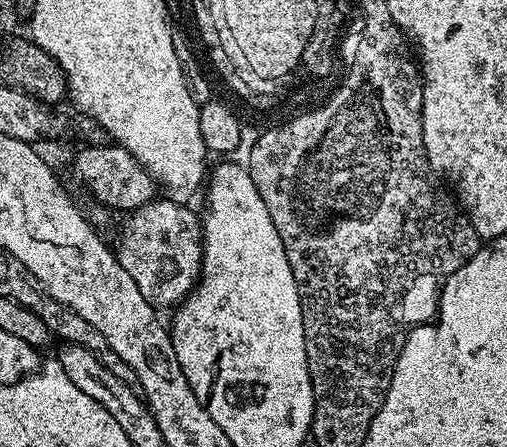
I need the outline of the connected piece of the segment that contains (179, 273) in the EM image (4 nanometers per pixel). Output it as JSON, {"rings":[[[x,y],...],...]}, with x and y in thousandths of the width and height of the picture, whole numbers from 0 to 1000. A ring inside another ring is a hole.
{"rings":[[[306,441],[290,459],[252,474],[247,510],[239,517],[239,537],[227,544],[227,568],[233,584],[258,611],[266,638],[274,638],[274,655],[290,664],[290,673],[312,691],[347,689],[357,671],[371,664],[373,653],[389,640],[396,622],[396,490],[379,472],[379,461],[347,454],[331,441]]]}

